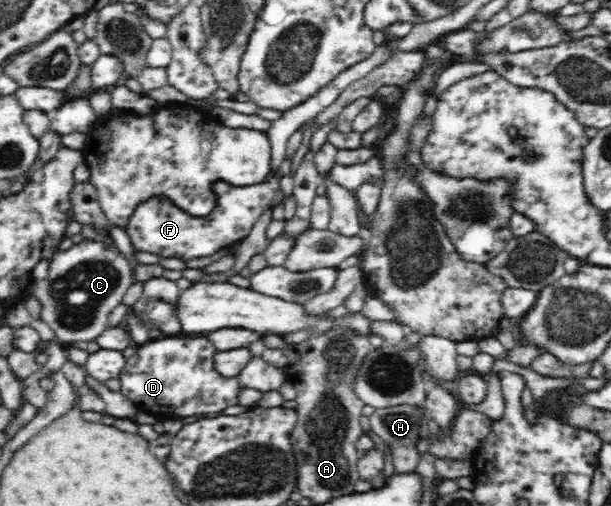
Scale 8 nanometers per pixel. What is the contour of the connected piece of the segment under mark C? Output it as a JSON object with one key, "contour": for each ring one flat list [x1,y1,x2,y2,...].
{"contour":[[85,239,67,250,53,255,49,265,49,275,44,280,33,281,30,291,41,304,40,319,55,332,54,339,63,346,77,341,95,341,105,329,109,328,109,315,114,307,122,304,123,296,133,285,132,269,127,259,122,256,115,244,107,246,103,242]]}

